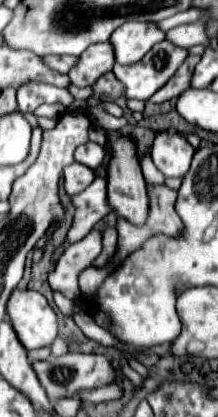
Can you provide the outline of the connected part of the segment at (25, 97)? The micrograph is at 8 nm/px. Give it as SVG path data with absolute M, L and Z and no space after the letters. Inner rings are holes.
M25 82L17 88L17 102L21 112L33 112L41 104L53 104L61 102L69 106L73 102L73 96L65 88L57 88L43 82Z

